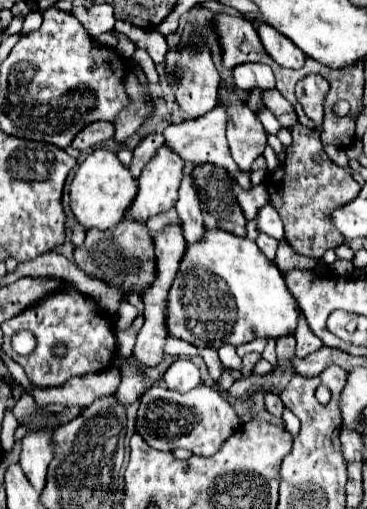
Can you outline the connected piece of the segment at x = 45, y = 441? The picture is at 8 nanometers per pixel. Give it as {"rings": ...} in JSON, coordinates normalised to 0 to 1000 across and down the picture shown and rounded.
{"rings":[[[153,839],[125,843],[125,847],[98,847],[98,851],[82,851],[60,862],[54,917],[98,965],[120,961],[125,921],[147,898],[147,886],[136,874],[136,859],[142,859],[147,843]]]}

